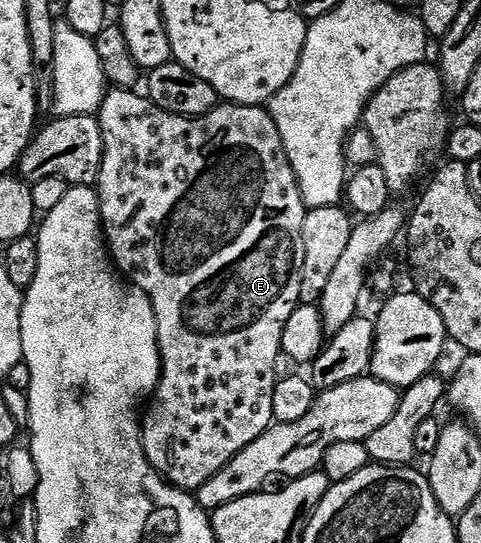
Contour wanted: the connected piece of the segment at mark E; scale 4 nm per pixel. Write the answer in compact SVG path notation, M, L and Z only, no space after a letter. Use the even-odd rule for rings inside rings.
M108 88L97 114L103 140L103 162L97 182L99 214L103 220L103 235L116 270L151 301L157 319L157 339L161 375L149 404L141 417L141 432L147 461L159 472L160 477L176 489L194 491L201 487L233 455L245 451L275 421L273 391L283 351L283 332L289 315L299 308L301 279L303 278L303 228L308 207L303 202L295 172L281 143L281 131L273 123L266 108L258 105L232 105L220 103L204 117L173 115L151 102L151 98L134 89Z

